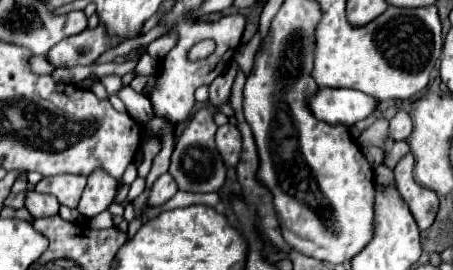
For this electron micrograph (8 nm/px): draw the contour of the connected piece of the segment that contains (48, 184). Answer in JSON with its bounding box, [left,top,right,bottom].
[35,174,87,208]

